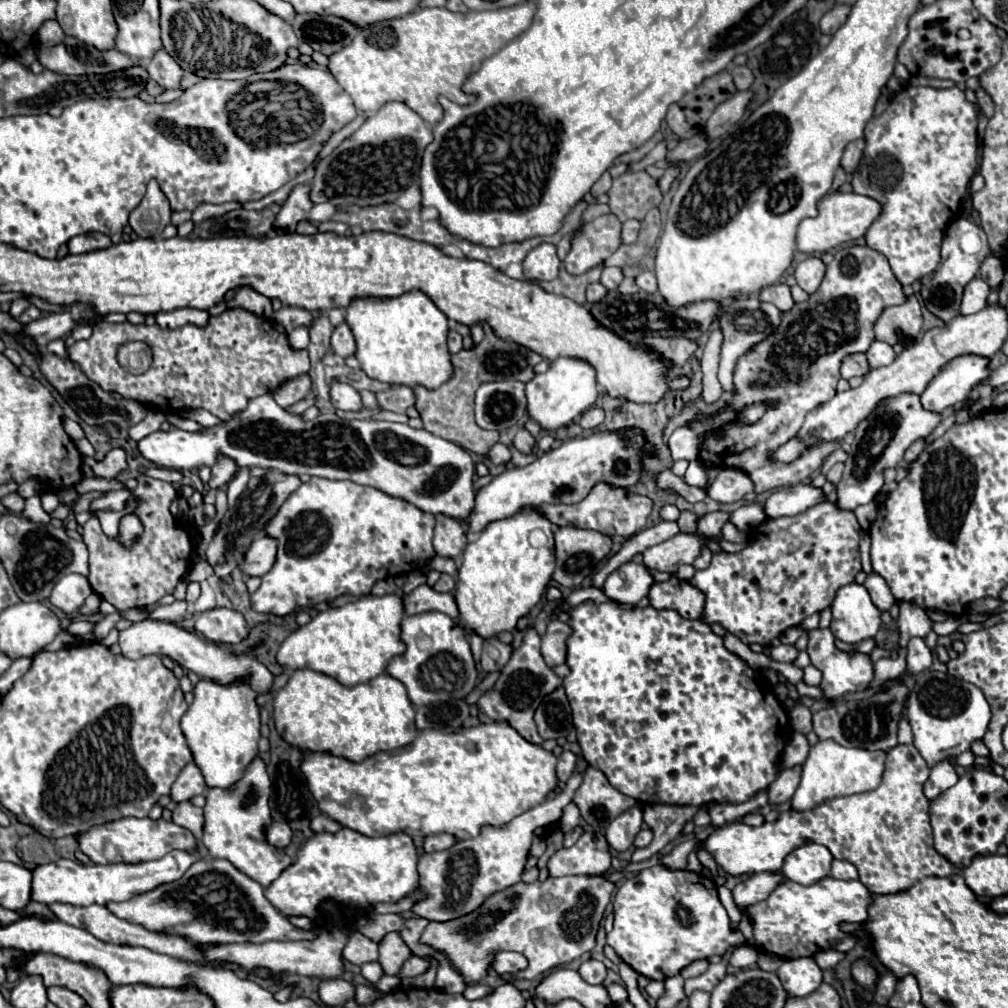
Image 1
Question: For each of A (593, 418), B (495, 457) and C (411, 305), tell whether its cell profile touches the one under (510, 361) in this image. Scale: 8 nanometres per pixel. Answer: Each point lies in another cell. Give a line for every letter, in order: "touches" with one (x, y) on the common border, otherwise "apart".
A: apart
B: touches (490, 449)
C: touches (440, 385)

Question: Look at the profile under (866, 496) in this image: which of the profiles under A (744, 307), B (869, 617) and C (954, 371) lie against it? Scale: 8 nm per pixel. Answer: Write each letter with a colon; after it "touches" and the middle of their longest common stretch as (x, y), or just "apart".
A: apart
B: apart
C: touches (928, 409)

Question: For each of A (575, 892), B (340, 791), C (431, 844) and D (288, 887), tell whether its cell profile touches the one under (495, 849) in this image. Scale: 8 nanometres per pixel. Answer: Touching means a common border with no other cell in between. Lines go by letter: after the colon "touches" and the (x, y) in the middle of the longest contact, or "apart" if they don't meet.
A: touches (478, 907)
B: touches (506, 823)
C: touches (440, 850)
D: touches (417, 871)

